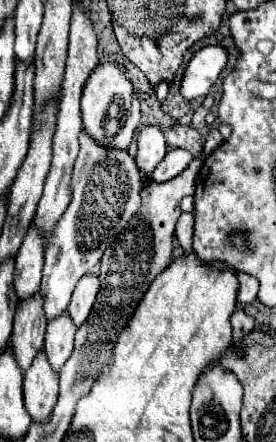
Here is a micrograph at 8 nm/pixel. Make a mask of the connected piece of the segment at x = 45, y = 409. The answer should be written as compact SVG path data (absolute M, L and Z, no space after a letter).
M45 351L37 353L37 361L25 371L25 407L33 421L47 421L55 403L57 403L57 391L59 391L59 373L53 373L53 367L49 365Z

